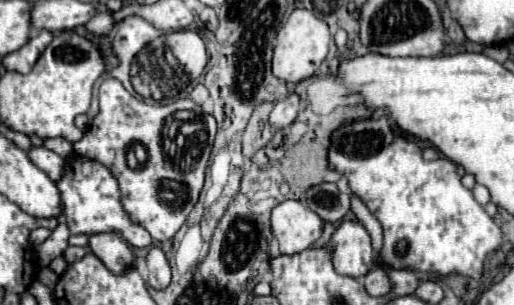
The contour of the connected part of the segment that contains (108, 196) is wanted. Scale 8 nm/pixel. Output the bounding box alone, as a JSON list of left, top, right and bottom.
[57,155,153,247]

